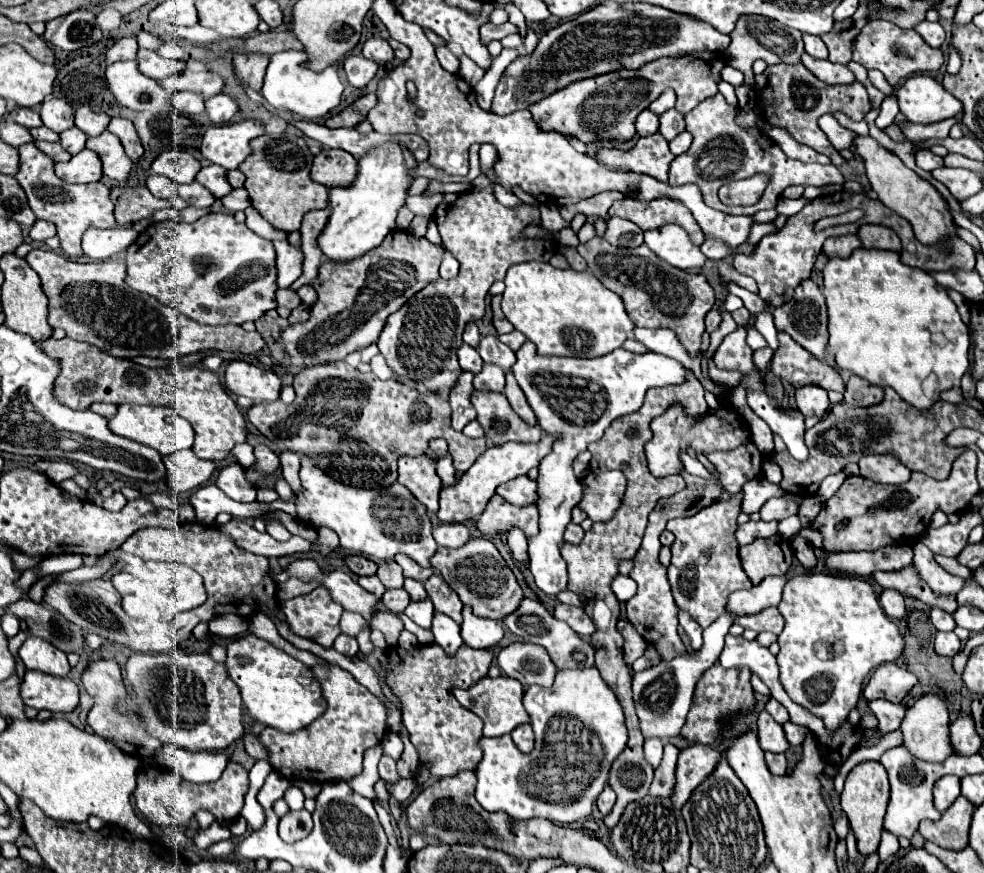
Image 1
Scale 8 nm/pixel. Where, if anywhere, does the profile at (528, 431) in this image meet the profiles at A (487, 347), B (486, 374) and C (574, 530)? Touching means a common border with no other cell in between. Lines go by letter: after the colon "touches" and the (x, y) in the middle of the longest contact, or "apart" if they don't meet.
A: apart
B: touches (488, 390)
C: apart

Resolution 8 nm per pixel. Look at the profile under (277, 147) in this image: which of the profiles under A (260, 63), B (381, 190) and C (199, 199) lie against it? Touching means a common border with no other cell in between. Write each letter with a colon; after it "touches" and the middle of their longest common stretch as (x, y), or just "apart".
A: apart
B: touches (328, 197)
C: apart

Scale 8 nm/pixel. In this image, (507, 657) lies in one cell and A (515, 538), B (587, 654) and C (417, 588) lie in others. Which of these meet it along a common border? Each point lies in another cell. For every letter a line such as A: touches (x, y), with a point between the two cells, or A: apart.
A: apart
B: touches (545, 650)
C: apart

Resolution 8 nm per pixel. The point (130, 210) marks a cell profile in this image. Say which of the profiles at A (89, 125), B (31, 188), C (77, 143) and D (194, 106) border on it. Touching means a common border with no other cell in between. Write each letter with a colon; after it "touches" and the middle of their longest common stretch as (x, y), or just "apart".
A: apart
B: touches (113, 204)
C: apart
D: apart

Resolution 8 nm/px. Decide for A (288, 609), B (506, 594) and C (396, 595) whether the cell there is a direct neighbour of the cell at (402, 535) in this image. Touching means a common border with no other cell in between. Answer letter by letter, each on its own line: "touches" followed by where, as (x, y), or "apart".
A: apart
B: touches (431, 556)
C: apart

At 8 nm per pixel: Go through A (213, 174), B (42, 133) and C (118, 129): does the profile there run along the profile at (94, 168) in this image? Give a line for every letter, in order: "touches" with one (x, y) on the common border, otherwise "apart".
A: apart
B: apart
C: apart

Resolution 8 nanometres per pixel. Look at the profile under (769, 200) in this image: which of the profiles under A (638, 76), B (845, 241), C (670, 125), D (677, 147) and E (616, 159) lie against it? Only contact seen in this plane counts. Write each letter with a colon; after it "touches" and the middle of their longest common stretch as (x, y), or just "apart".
A: touches (700, 102)
B: apart
C: touches (685, 121)
D: touches (690, 144)
E: touches (669, 169)

